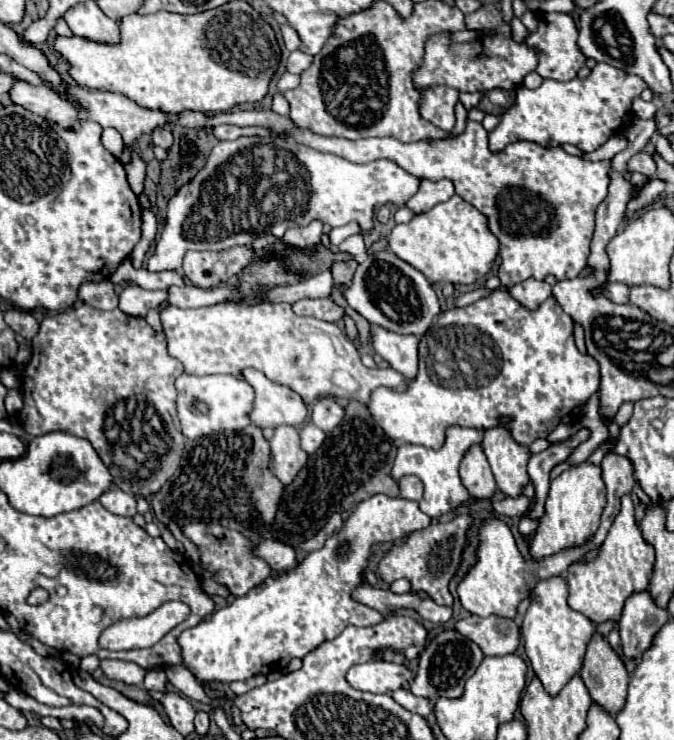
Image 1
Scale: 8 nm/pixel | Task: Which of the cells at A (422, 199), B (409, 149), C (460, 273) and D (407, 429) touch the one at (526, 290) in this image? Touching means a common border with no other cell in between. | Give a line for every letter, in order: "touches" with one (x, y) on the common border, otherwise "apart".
A: apart
B: touches (525, 280)
C: apart
D: touches (525, 306)

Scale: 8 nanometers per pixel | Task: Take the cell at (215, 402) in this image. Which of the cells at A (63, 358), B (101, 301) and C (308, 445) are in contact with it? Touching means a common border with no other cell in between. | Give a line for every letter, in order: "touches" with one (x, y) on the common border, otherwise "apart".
A: touches (176, 407)
B: apart
C: apart

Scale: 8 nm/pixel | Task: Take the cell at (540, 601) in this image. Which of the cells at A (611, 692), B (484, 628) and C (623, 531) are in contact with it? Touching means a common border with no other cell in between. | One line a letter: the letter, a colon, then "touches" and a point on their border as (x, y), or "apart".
A: touches (583, 652)
B: touches (519, 630)
C: touches (572, 607)

